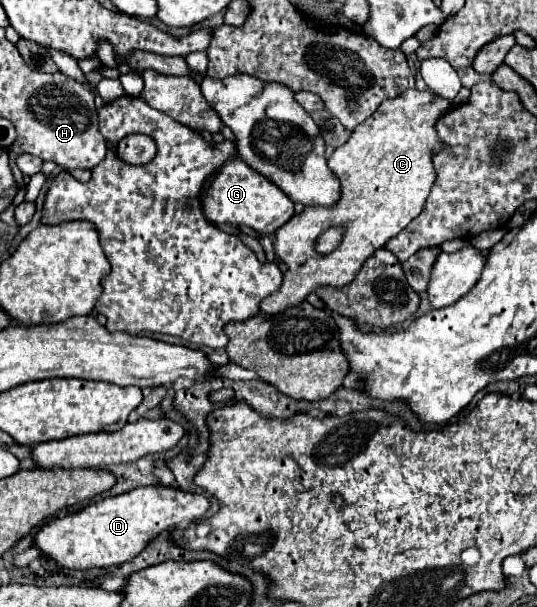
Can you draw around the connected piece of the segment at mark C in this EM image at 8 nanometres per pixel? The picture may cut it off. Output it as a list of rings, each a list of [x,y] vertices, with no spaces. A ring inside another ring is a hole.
[[[410,89],[396,99],[384,101],[372,113],[372,117],[368,117],[366,123],[358,125],[358,129],[352,131],[348,143],[344,143],[332,153],[332,157],[328,159],[328,167],[336,173],[340,181],[340,201],[334,207],[306,207],[302,213],[296,213],[286,225],[282,225],[274,233],[274,239],[272,239],[274,253],[282,263],[286,263],[288,271],[284,273],[284,281],[280,289],[274,295],[262,299],[260,303],[262,315],[282,313],[282,309],[302,303],[310,293],[318,289],[318,285],[334,285],[334,287],[348,285],[358,275],[358,269],[362,269],[366,259],[376,249],[382,249],[390,237],[396,237],[412,219],[420,215],[424,201],[430,193],[430,187],[436,179],[436,171],[430,157],[434,151],[442,149],[442,143],[436,137],[434,123],[438,121],[438,117],[442,117],[448,111],[448,107],[450,107],[450,101],[436,97],[428,89],[424,91]],[[330,227],[344,229],[342,241],[332,253],[322,255],[316,251],[316,243],[318,243],[318,237]]]

